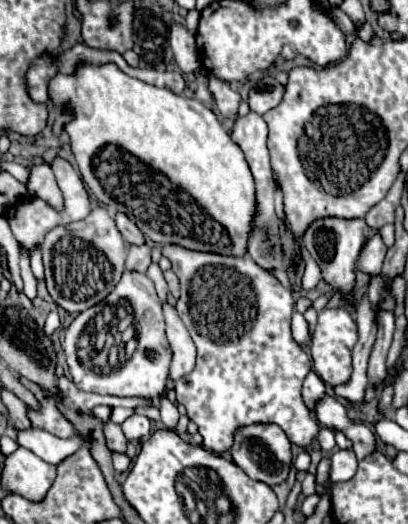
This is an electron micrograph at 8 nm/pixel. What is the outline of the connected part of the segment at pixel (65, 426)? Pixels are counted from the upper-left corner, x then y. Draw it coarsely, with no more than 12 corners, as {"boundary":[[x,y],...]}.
{"boundary":[[53,396],[41,400],[41,410],[29,410],[33,428],[59,438],[75,434],[71,422],[57,410]]}

